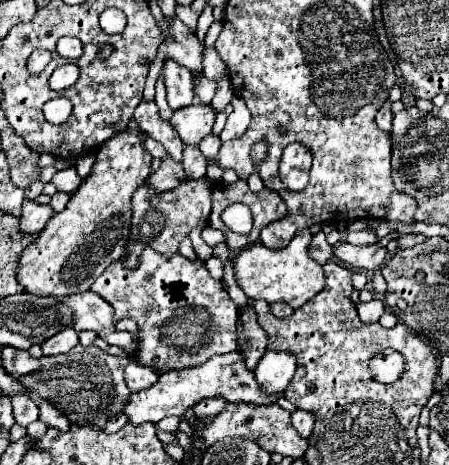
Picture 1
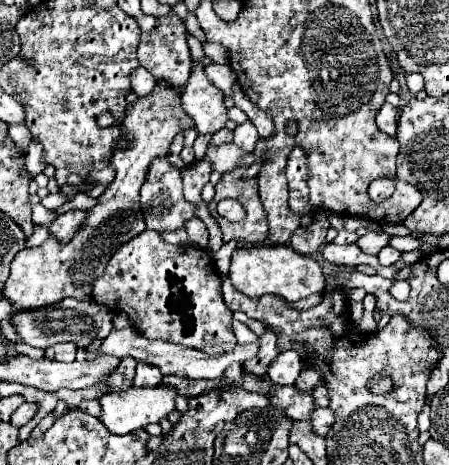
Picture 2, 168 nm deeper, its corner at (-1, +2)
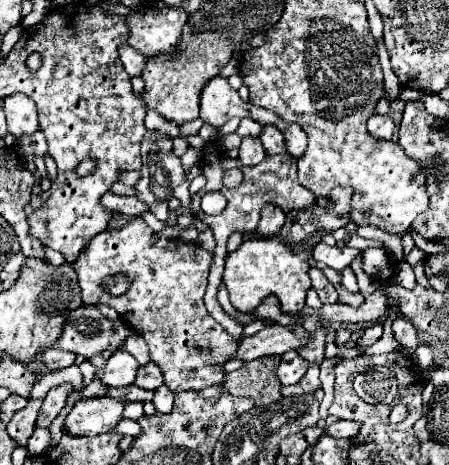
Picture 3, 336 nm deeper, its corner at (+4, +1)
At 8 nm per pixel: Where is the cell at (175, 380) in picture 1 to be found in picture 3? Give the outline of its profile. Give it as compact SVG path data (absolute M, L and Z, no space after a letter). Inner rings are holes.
M92 397L80 399L66 417L64 427L78 437L96 437L110 433L124 419L124 407L128 401L116 397Z

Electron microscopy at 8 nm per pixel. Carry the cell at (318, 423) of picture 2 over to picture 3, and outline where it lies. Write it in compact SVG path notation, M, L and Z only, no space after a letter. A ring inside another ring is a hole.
M338 419L336 423L332 423L324 429L324 433L330 437L352 437L356 431L358 431L358 423L342 421L342 419Z

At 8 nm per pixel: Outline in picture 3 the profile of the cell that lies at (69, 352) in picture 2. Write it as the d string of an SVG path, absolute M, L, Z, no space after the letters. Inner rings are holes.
M52 347L52 349L46 349L46 351L42 353L42 361L44 361L44 365L46 365L48 369L52 369L52 371L56 371L56 369L64 369L64 367L72 365L74 359L76 359L74 353L60 351L60 349L54 349L54 347Z

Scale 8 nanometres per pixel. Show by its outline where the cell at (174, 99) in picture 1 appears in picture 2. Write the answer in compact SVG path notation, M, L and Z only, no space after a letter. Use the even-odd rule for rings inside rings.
M175 12L157 20L151 32L141 34L141 44L139 44L137 54L139 54L139 64L145 66L155 78L167 80L173 88L183 88L187 84L189 74L191 74L191 54L187 46L185 24Z

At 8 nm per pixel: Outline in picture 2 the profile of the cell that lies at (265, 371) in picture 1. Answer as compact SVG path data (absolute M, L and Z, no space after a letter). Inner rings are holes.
M287 350L287 352L281 352L275 362L269 366L269 378L279 384L279 386L285 386L285 384L295 384L299 372L301 372L301 354L295 352L295 350Z

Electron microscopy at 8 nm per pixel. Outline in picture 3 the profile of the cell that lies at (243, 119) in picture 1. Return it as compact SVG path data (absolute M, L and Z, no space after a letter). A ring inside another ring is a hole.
M244 137L242 143L240 143L240 149L238 149L238 157L244 165L258 165L266 157L260 139Z

